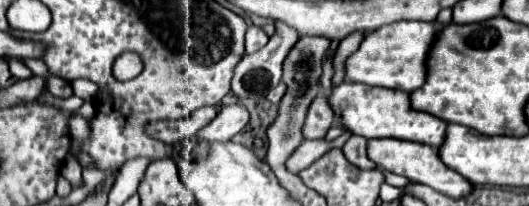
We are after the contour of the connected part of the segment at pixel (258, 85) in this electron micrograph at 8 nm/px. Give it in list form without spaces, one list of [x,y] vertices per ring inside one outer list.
[[[274,22],[276,26],[276,34],[270,38],[270,42],[254,52],[254,54],[246,54],[234,68],[234,76],[232,76],[232,92],[236,94],[236,98],[244,100],[244,98],[262,98],[268,94],[270,88],[278,86],[280,78],[282,78],[282,62],[288,56],[290,48],[296,44],[298,34],[296,30],[292,30],[292,26],[284,24],[284,22]]]

